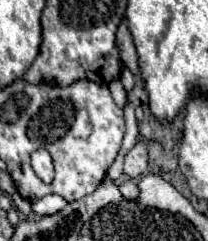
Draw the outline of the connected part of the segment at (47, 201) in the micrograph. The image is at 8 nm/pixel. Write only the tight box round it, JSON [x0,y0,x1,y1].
[31,194,67,216]

